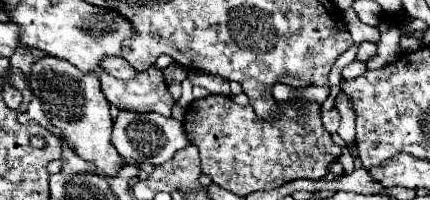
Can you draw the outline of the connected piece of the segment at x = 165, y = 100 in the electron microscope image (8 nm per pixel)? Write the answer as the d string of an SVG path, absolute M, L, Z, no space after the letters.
M150 67L148 71L138 73L130 81L110 77L108 73L100 75L102 93L110 105L122 111L134 113L160 113L170 117L172 105L176 103L168 91L160 67Z

